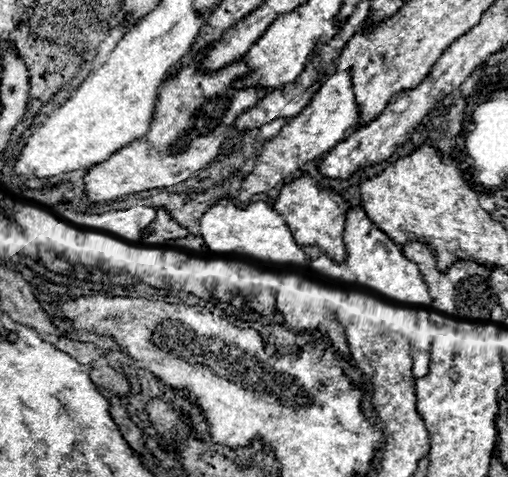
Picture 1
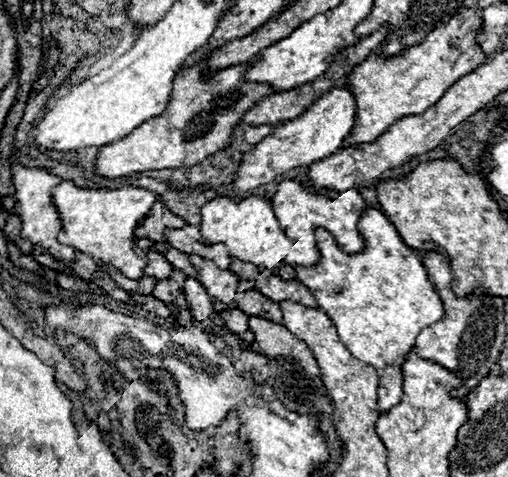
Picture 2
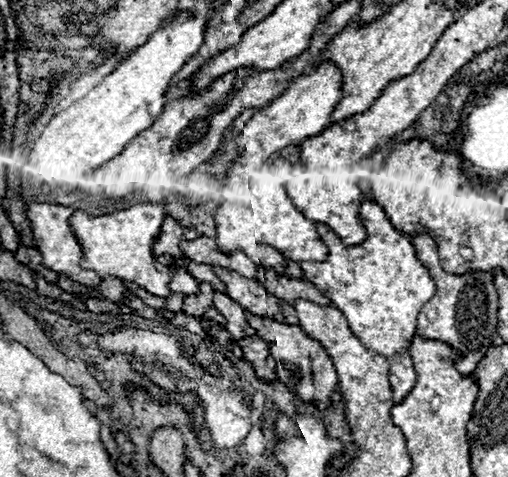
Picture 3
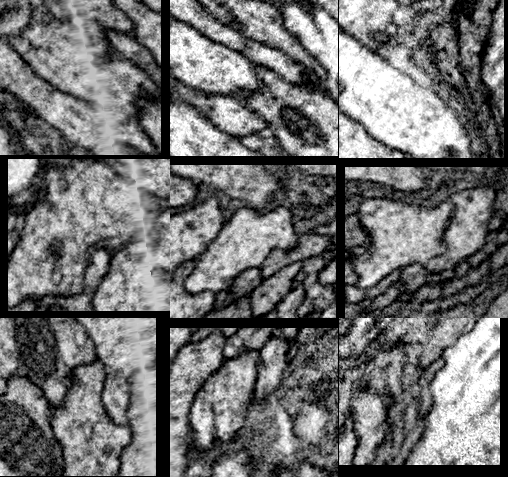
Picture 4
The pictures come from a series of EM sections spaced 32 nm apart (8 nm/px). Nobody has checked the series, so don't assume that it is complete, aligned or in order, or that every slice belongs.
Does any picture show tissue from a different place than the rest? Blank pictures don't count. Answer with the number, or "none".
none

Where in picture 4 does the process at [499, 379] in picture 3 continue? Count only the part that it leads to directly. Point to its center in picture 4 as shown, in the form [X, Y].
[8, 455]

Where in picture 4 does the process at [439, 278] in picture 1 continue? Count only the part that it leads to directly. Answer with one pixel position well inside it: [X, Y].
[50, 342]

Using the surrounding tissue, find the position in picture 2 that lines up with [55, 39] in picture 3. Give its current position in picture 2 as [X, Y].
[78, 16]

